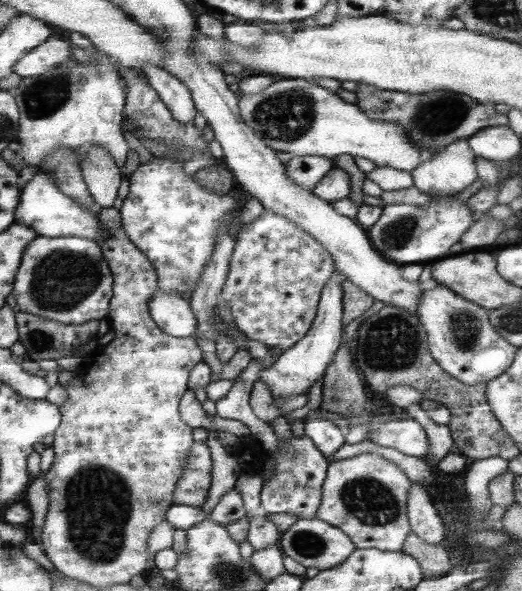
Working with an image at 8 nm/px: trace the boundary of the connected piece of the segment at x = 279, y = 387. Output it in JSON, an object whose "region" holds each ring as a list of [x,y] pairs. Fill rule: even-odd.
{"region":[[[335,267],[331,279],[323,288],[322,295],[319,296],[318,310],[314,321],[311,322],[310,329],[306,331],[305,337],[295,342],[293,346],[285,351],[280,351],[275,356],[275,363],[267,369],[258,372],[258,381],[266,385],[272,399],[278,397],[290,397],[290,395],[303,395],[311,385],[315,385],[325,375],[325,370],[334,353],[340,345],[342,335],[342,311],[343,311],[343,292],[341,292],[341,281],[343,277]]]}

